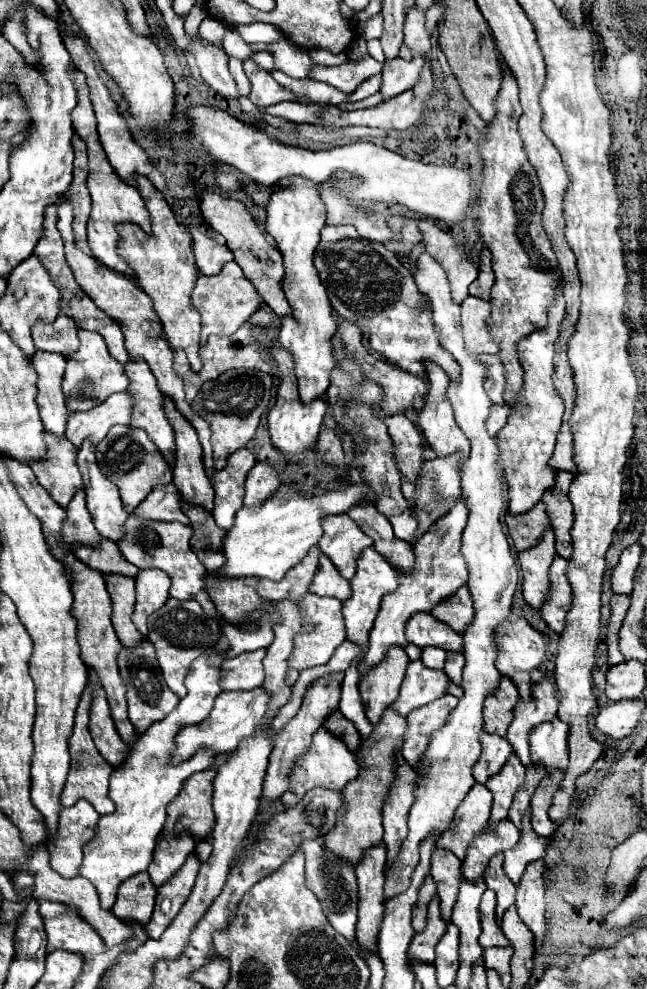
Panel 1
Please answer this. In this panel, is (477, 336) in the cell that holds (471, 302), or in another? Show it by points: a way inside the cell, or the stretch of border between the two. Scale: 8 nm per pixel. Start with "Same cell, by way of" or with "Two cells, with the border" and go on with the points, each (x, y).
Same cell, by way of (471, 319)

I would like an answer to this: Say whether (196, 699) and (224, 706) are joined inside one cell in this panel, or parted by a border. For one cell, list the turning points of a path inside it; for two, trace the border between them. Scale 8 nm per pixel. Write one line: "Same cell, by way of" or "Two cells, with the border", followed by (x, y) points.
Two cells, with the border (173, 759), (172, 753), (176, 749), (175, 739), (177, 732), (184, 725), (196, 724), (205, 720), (211, 713), (217, 696), (222, 691)

